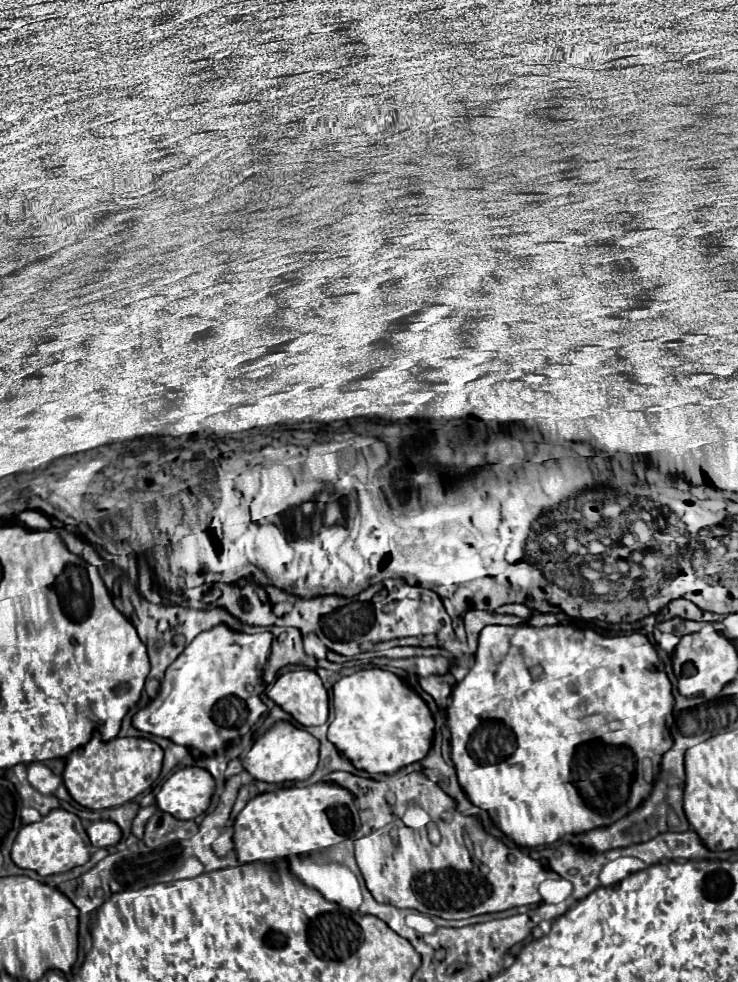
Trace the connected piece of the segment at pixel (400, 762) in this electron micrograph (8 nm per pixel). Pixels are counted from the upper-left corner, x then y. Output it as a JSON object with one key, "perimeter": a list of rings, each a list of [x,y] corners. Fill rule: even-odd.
{"perimeter":[[[362,669],[342,677],[332,687],[332,703],[334,721],[330,723],[328,739],[356,769],[392,775],[424,759],[432,745],[434,719],[428,705],[400,677],[386,669]]]}

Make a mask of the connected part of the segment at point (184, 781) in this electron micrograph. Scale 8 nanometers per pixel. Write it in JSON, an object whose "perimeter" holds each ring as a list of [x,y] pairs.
{"perimeter":[[[184,767],[164,781],[156,805],[176,819],[196,819],[208,809],[212,793],[214,779],[206,769]]]}

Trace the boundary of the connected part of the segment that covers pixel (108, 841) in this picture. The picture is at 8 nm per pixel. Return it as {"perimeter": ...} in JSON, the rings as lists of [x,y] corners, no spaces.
{"perimeter":[[[94,821],[86,831],[94,847],[112,847],[122,839],[122,831],[114,821]]]}

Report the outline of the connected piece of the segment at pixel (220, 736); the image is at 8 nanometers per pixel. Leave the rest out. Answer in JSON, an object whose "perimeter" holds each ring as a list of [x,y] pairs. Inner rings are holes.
{"perimeter":[[[216,625],[214,629],[208,629],[200,635],[196,635],[196,639],[178,655],[178,659],[166,669],[166,675],[162,677],[162,685],[160,691],[156,695],[156,699],[152,699],[144,709],[140,709],[134,717],[132,717],[132,725],[144,733],[156,735],[156,737],[166,737],[170,741],[174,741],[176,745],[184,745],[184,747],[194,747],[206,755],[216,753],[218,749],[224,749],[230,741],[242,737],[246,731],[250,731],[250,699],[252,699],[252,691],[262,687],[264,691],[264,683],[262,683],[262,671],[266,667],[268,661],[268,653],[270,653],[270,645],[272,645],[272,633],[264,631],[264,633],[238,633],[228,629],[228,625]]]}

